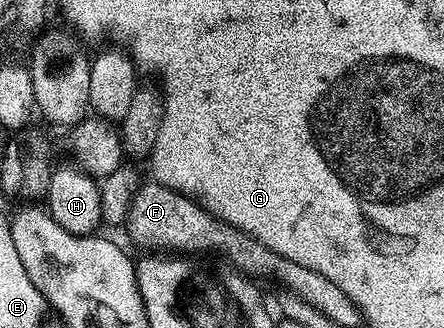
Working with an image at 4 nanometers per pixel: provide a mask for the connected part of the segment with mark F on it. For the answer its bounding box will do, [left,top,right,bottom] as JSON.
[125,181,313,304]

